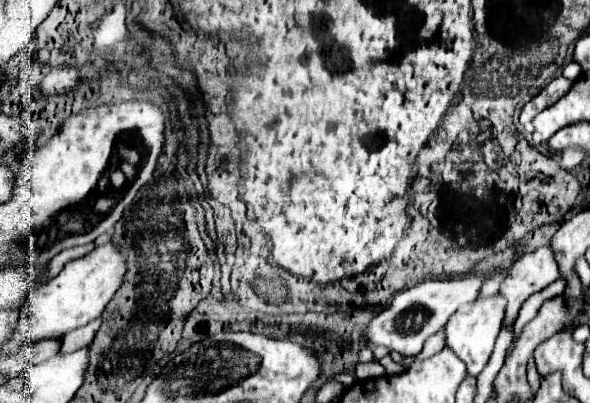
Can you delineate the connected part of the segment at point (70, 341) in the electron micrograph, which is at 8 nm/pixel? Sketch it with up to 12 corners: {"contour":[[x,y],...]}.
{"contour":[[100,320],[68,332],[60,354],[76,352],[92,342]]}

